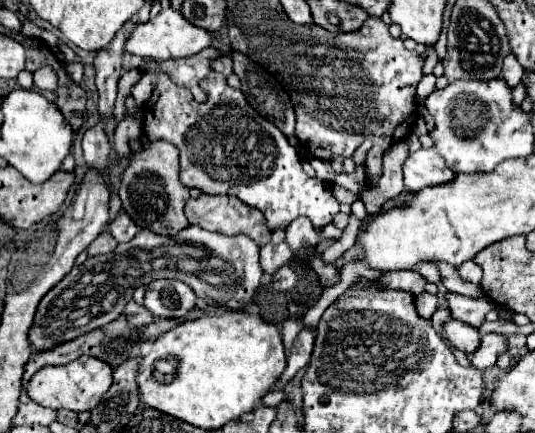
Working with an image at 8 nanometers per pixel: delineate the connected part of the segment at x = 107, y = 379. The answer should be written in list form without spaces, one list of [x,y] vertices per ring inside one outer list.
[[[80,357],[68,365],[48,365],[42,367],[40,371],[34,373],[34,377],[26,383],[26,395],[50,409],[70,409],[74,413],[90,411],[96,407],[106,393],[106,389],[112,383],[112,367],[108,363],[102,363],[100,359],[94,357]]]

